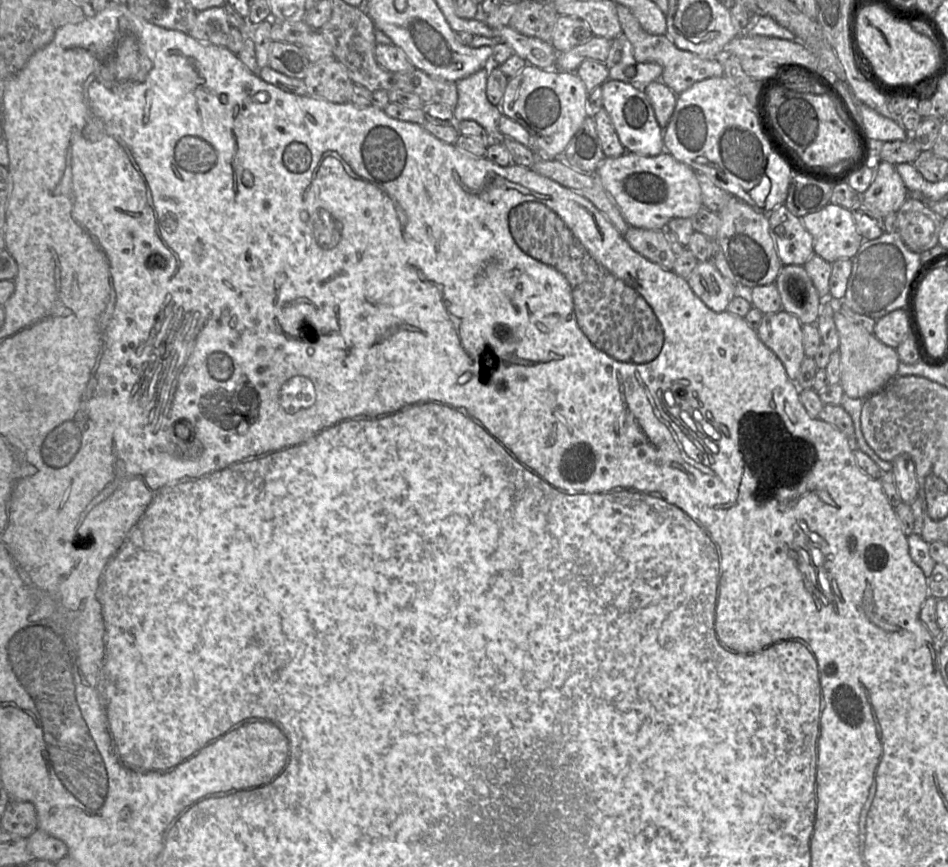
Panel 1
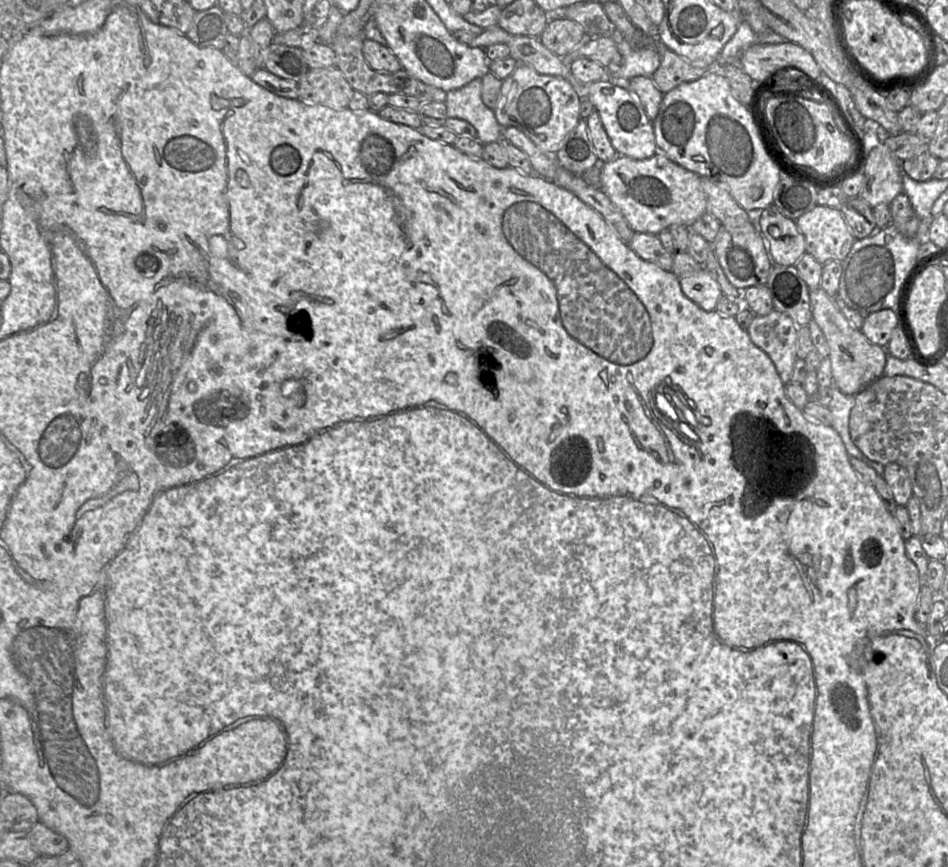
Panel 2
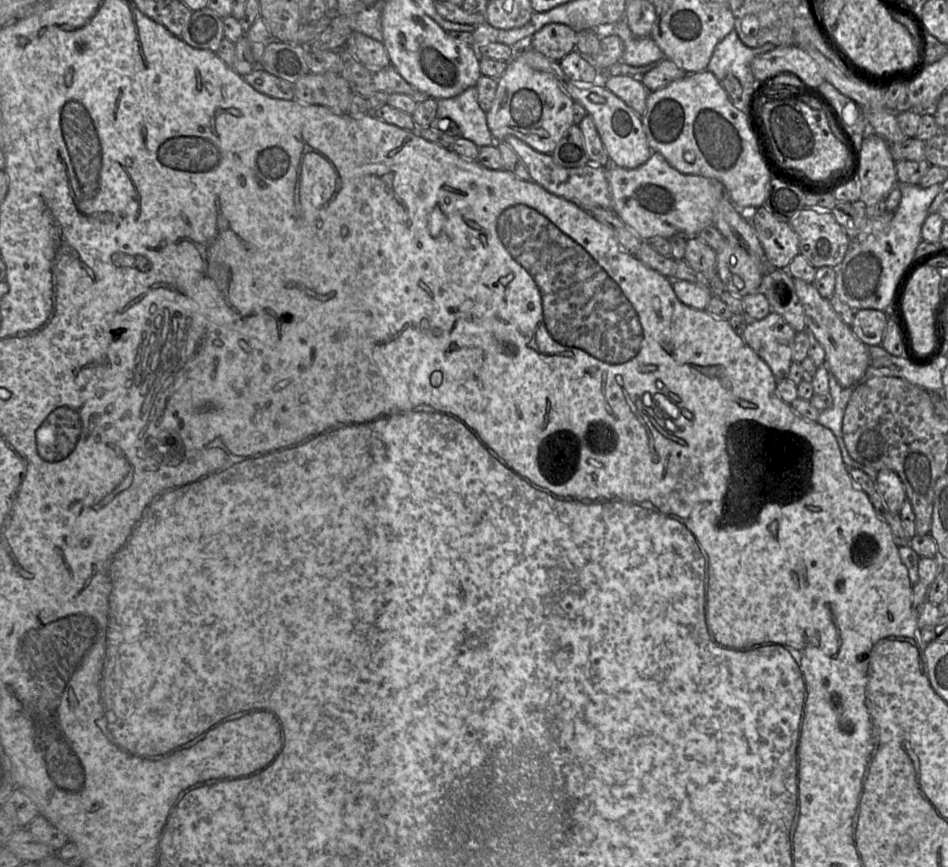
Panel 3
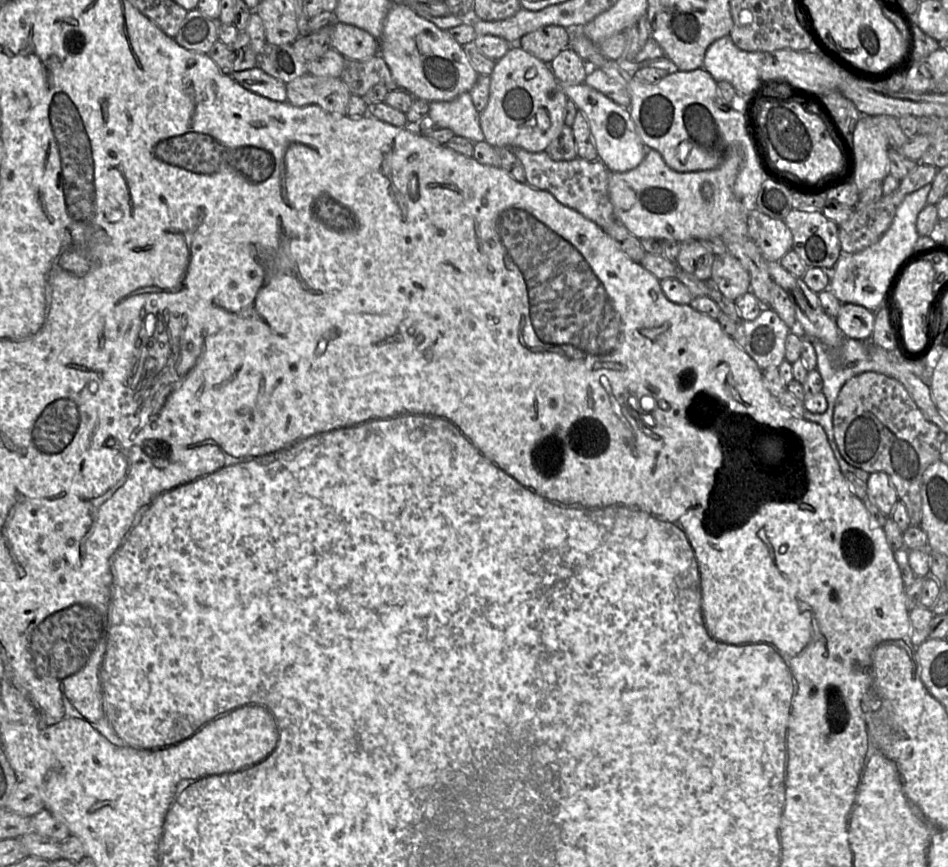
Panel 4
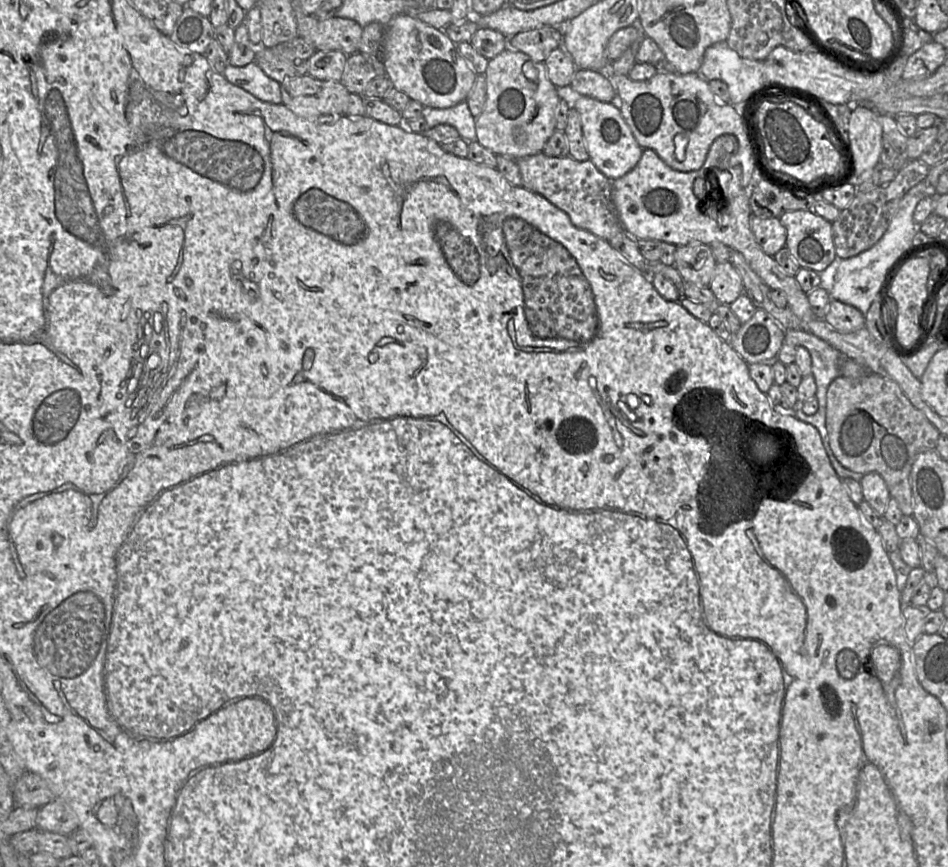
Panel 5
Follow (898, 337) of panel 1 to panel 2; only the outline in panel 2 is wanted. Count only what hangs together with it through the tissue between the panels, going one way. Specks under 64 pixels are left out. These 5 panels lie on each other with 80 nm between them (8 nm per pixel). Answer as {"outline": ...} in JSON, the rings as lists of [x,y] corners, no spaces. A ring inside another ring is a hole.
{"outline":[[[883,309],[865,317],[860,330],[870,342],[885,348],[897,327],[904,333],[899,310]]]}

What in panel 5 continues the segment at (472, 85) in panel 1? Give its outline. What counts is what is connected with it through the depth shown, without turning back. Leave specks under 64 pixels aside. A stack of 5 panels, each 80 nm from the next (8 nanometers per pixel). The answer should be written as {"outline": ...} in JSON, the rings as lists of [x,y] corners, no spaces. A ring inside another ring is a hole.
{"outline":[[[466,100],[442,109],[424,107],[422,117],[429,129],[439,124],[448,124],[467,142],[476,141],[476,118],[471,114]]]}

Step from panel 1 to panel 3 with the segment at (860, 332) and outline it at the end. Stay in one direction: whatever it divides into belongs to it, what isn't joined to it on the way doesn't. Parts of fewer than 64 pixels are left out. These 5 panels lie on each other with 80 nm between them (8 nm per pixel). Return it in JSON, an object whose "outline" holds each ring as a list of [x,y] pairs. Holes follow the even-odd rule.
{"outline":[[[794,278],[794,285],[803,306],[807,333],[813,334],[824,348],[828,371],[832,372],[841,386],[855,388],[864,378],[870,364],[869,347],[855,336],[850,326],[834,311],[829,299],[822,297],[812,283]]]}

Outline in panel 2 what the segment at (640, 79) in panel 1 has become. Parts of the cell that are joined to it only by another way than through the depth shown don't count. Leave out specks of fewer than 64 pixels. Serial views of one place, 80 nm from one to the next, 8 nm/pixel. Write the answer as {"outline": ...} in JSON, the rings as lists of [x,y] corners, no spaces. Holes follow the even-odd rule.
{"outline":[[[617,29],[612,33],[611,37],[616,42],[619,52],[623,57],[623,65],[617,72],[610,72],[610,82],[628,88],[629,81],[637,76],[652,77],[660,66],[660,53],[652,46],[635,47]]]}

